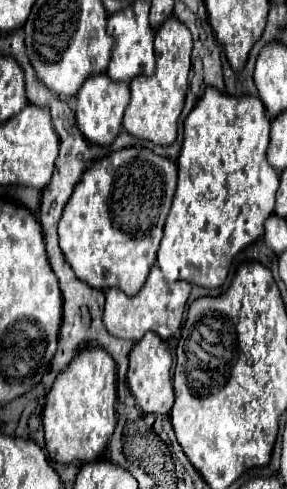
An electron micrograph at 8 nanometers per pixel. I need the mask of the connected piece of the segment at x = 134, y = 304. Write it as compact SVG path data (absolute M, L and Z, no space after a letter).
M152 266L146 284L136 296L126 296L118 288L106 290L106 306L104 306L104 316L102 316L104 326L110 334L114 334L116 338L124 338L124 340L138 342L148 330L156 332L162 340L168 340L182 324L182 314L184 314L188 294L190 294L188 282L170 284L164 280L160 268Z

